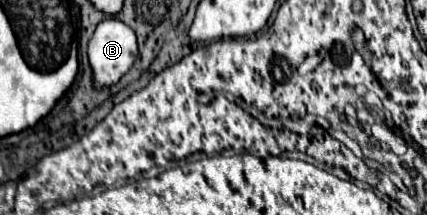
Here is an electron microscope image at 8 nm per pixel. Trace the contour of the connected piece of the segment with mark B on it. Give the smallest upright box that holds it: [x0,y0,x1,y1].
[89,18,139,90]

